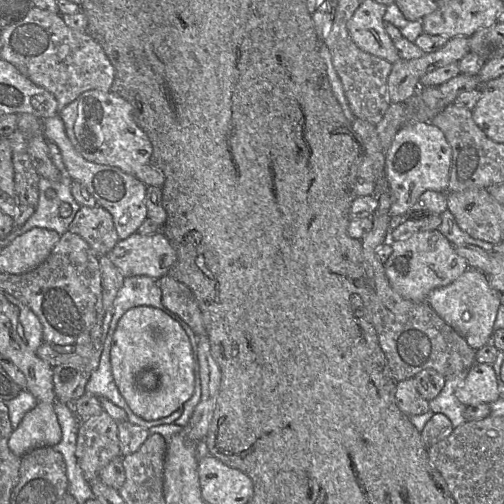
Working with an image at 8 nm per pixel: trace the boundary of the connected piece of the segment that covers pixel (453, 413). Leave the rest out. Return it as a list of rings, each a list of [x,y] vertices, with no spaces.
[[[464,371],[446,378],[445,385],[440,394],[429,401],[430,409],[434,413],[446,415],[454,428],[466,421],[465,410],[467,406],[457,399],[456,390],[463,383],[467,374],[468,371]]]

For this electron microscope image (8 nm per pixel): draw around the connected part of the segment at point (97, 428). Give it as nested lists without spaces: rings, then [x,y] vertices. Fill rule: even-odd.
[[[105,410],[81,420],[76,456],[88,482],[99,478],[101,470],[114,458],[122,457],[118,422]]]

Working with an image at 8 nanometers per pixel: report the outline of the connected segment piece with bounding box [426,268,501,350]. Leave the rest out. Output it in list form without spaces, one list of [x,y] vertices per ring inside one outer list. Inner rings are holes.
[[[468,268],[449,285],[433,290],[428,295],[426,302],[447,324],[462,335],[474,350],[492,344],[490,341],[501,302],[490,287],[484,272]]]

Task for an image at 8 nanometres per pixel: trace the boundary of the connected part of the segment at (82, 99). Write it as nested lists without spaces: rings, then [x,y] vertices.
[[[86,91],[59,111],[58,116],[64,122],[66,134],[72,145],[86,160],[117,167],[130,175],[135,175],[142,166],[151,164],[152,144],[150,139],[135,122],[130,103],[112,91]]]

